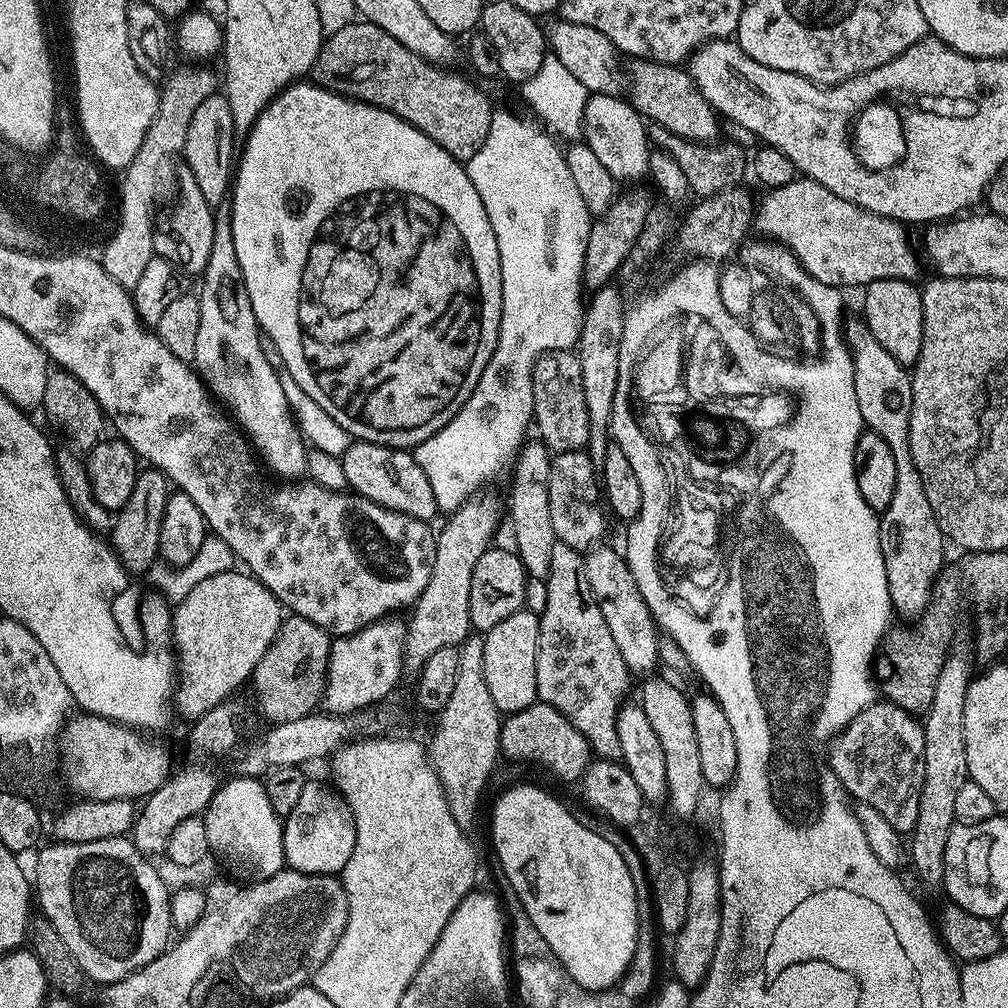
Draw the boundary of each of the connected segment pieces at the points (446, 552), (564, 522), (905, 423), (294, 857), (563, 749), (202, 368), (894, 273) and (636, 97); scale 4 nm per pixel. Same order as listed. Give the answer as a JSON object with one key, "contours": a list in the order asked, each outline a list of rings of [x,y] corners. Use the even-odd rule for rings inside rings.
{"contours":[[[[477,494],[471,496],[457,512],[451,513],[436,536],[436,557],[430,574],[430,582],[411,605],[412,621],[406,624],[404,635],[404,667],[415,674],[430,658],[430,654],[442,650],[442,646],[457,647],[473,631],[470,622],[470,581],[478,558],[493,547],[492,535],[502,520],[502,500],[496,496]]],[[[587,451],[558,452],[553,455],[550,466],[550,519],[557,541],[581,554],[587,553],[603,541],[600,539],[608,528],[609,517],[606,515],[606,501],[598,466]]],[[[856,318],[843,325],[844,343],[852,354],[854,366],[854,394],[858,402],[861,421],[867,431],[878,434],[886,446],[890,446],[890,454],[894,454],[894,470],[898,475],[894,478],[894,498],[890,498],[890,506],[879,517],[880,522],[880,549],[882,562],[886,566],[886,586],[890,590],[890,602],[893,613],[897,617],[905,616],[905,621],[912,622],[924,615],[928,609],[928,601],[932,599],[932,588],[936,584],[941,568],[946,563],[944,544],[946,537],[940,523],[936,521],[934,510],[930,510],[930,498],[926,498],[926,486],[922,486],[922,478],[914,466],[914,458],[910,454],[910,406],[912,405],[912,378],[909,369],[898,363],[886,350],[882,350],[882,342],[870,334],[868,325],[863,319]]],[[[308,782],[299,795],[298,806],[290,811],[282,824],[284,858],[287,867],[319,876],[343,873],[350,854],[354,854],[356,823],[347,800],[335,787]]],[[[539,702],[532,704],[526,710],[518,710],[503,717],[500,725],[500,750],[505,757],[509,756],[512,760],[525,760],[528,764],[541,764],[542,767],[549,768],[558,779],[565,780],[568,784],[574,783],[575,780],[576,783],[583,781],[584,772],[594,759],[594,753],[587,738],[562,713],[554,710],[554,706]]],[[[225,202],[215,209],[214,247],[210,250],[210,262],[199,281],[200,321],[198,322],[198,346],[194,349],[194,368],[204,387],[231,415],[235,423],[246,433],[259,459],[280,478],[300,478],[308,467],[309,449],[292,414],[292,407],[282,394],[282,382],[275,368],[271,368],[261,353],[259,338],[262,329],[256,323],[256,315],[250,306],[250,294],[242,278],[242,266],[238,266],[238,254],[234,254],[234,230],[232,229],[232,205]]],[[[797,178],[791,180],[786,186],[781,188],[773,188],[771,190],[765,191],[763,193],[764,201],[759,201],[758,207],[754,212],[754,228],[760,232],[765,232],[765,237],[771,238],[777,245],[783,245],[789,253],[792,252],[796,255],[796,260],[798,263],[804,267],[803,271],[807,275],[813,276],[818,282],[823,284],[828,284],[831,288],[838,288],[841,290],[847,290],[847,288],[852,288],[855,284],[860,284],[859,286],[867,286],[873,284],[876,280],[911,280],[915,281],[917,279],[916,275],[920,272],[920,262],[922,263],[921,257],[918,255],[916,257],[916,252],[912,249],[912,244],[908,241],[909,229],[905,227],[903,223],[899,220],[891,220],[885,216],[880,216],[877,212],[871,212],[865,208],[860,208],[854,202],[846,202],[846,198],[838,198],[838,194],[830,194],[830,190],[826,190],[826,186],[822,186],[818,182],[807,178]]],[[[632,60],[629,65],[626,68],[626,76],[630,81],[630,92],[632,88],[630,103],[645,121],[660,124],[666,130],[670,130],[670,134],[678,134],[678,138],[693,140],[699,144],[713,143],[719,137],[716,135],[720,132],[720,124],[722,125],[721,117],[716,109],[710,106],[710,102],[706,102],[702,90],[698,90],[698,86],[687,70],[674,64],[659,64],[653,60]]]]}

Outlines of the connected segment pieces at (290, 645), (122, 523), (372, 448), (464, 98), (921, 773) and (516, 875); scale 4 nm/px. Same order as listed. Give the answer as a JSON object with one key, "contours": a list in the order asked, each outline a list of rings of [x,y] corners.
{"contours":[[[[285,615],[276,641],[262,654],[250,681],[250,688],[256,691],[256,704],[268,722],[294,722],[294,718],[306,718],[317,711],[324,695],[332,641],[328,631],[310,618]]],[[[151,466],[137,471],[130,502],[115,513],[110,529],[110,543],[116,556],[124,563],[129,574],[147,573],[160,560],[160,538],[162,536],[162,514],[166,514],[166,502],[170,495],[170,481],[158,468]]],[[[353,439],[343,456],[339,457],[339,461],[346,474],[348,488],[357,496],[365,496],[367,500],[386,510],[401,512],[410,518],[418,518],[425,522],[432,522],[432,519],[438,516],[430,478],[426,478],[422,466],[418,466],[411,451]]],[[[353,22],[325,39],[310,80],[319,88],[394,113],[438,142],[456,160],[466,162],[478,154],[486,142],[486,134],[490,134],[494,105],[478,85],[452,71],[456,70],[432,64],[414,54],[414,50],[406,50],[398,38],[390,38],[378,26]]],[[[874,702],[844,727],[843,732],[831,741],[826,752],[832,773],[840,780],[840,785],[853,801],[874,806],[894,830],[910,834],[918,822],[918,806],[922,798],[922,788],[926,778],[926,738],[924,725],[913,713],[902,710],[897,704]]],[[[520,784],[517,788],[508,788],[497,798],[496,809],[492,812],[492,844],[496,847],[500,868],[504,871],[509,886],[512,887],[509,889],[520,899],[526,914],[530,914],[530,922],[538,926],[538,934],[542,934],[542,938],[550,942],[550,952],[570,974],[570,978],[592,992],[602,992],[606,988],[611,988],[613,984],[619,983],[636,949],[636,895],[630,870],[626,870],[626,862],[622,862],[622,854],[618,854],[618,850],[614,850],[610,842],[606,842],[606,838],[602,838],[594,830],[586,830],[586,826],[582,826],[579,815],[573,812],[572,816],[571,810],[562,801],[555,800],[550,793],[543,792],[532,784]]]]}

